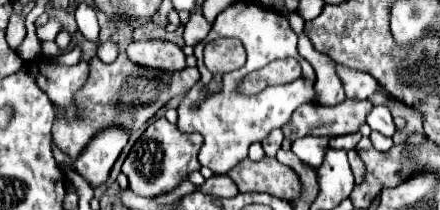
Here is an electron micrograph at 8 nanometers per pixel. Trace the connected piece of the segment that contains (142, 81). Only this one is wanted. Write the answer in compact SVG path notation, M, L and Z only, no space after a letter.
M119 53L119 57L109 65L95 57L91 59L89 67L91 67L89 79L83 85L83 89L77 93L77 107L81 119L67 123L61 115L61 109L57 109L57 119L53 125L53 141L73 159L81 153L81 149L99 129L107 125L123 125L125 129L135 131L141 125L145 125L173 97L183 97L201 79L199 71L191 67L175 73L161 73L133 65L125 53Z

